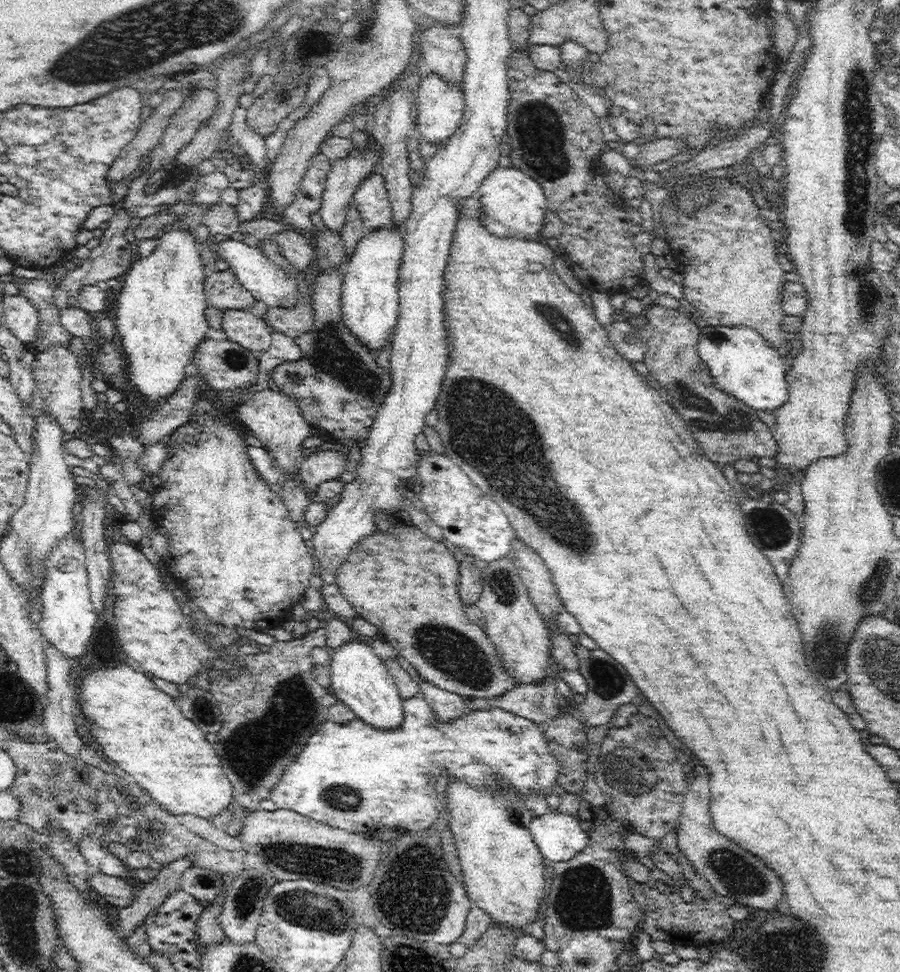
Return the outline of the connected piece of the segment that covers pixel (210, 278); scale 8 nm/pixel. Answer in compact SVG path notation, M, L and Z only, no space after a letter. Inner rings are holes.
M230 269L207 272L203 287L207 304L222 311L230 308L248 310L255 301L253 294L244 288Z

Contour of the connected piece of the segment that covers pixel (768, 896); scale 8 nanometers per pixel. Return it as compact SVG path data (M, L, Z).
M699 770L691 775L689 787L683 798L679 824L677 826L677 848L688 858L698 878L707 880L713 892L736 899L737 905L754 908L774 908L784 896L782 882L772 868L768 868L758 856L746 852L734 839L730 839L714 827L710 815L710 777Z

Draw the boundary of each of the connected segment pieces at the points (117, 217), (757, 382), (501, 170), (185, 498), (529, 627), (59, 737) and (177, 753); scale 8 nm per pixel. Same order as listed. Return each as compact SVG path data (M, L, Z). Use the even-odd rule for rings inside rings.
M124 207L118 209L109 220L107 220L105 226L102 229L102 235L100 236L101 242L98 248L91 250L90 257L84 260L84 263L74 270L67 270L66 276L64 276L61 284L57 285L54 291L53 303L55 307L61 311L68 306L77 306L77 296L80 292L80 288L88 285L95 285L100 280L107 281L110 278L121 277L131 267L131 246L124 237L124 232L131 225L137 222L137 219L132 216L131 212L128 212Z
M710 326L698 336L698 355L708 365L716 387L753 409L774 411L788 400L783 356L756 329L740 326Z
M498 166L484 179L477 196L482 202L479 219L494 236L541 239L544 215L548 211L547 198L541 184L531 176L512 166Z
M206 413L193 415L193 417L182 424L170 434L168 437L167 446L169 446L169 458L160 468L160 477L156 481L157 485L152 492L153 501L151 509L151 518L158 522L159 527L163 527L168 531L170 536L167 537L169 543L168 558L166 558L167 572L171 572L174 578L182 578L186 580L186 588L188 594L192 594L194 602L198 604L200 610L204 610L204 614L214 622L215 626L222 628L246 628L261 631L258 626L262 626L262 622L274 622L278 620L280 614L290 612L290 606L282 606L282 604L298 604L304 596L304 592L309 588L309 580L317 573L317 562L313 556L312 550L306 546L304 539L298 533L296 522L290 517L290 512L285 506L284 501L272 492L271 486L256 473L254 465L250 463L248 457L248 441L242 436L240 429L241 423L236 420L235 415L231 418L226 418L224 423L222 419L217 417L209 417Z
M504 556L498 560L492 560L488 566L481 569L483 579L483 590L477 607L483 612L485 619L485 633L494 643L496 654L508 671L508 674L514 679L516 685L532 684L546 679L546 667L551 660L550 654L550 635L545 626L544 620L536 610L534 603L529 598L526 586L521 580L518 569L512 564L509 556Z
M44 640L44 654L47 666L47 702L44 705L44 727L48 740L54 740L60 749L72 757L78 757L82 740L76 734L76 724L74 724L74 694L70 692L70 660L66 659L64 653L58 651L56 647Z
M124 662L114 668L92 670L82 680L78 694L78 706L82 714L90 720L96 744L100 744L98 748L102 748L114 764L120 766L128 775L132 775L132 780L170 814L195 814L212 820L231 803L233 786L221 767L215 746L208 742L205 734L194 722L182 716L176 701L162 692L152 679L146 677L145 672L138 672Z

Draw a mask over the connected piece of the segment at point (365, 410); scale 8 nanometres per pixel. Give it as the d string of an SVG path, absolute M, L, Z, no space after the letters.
M351 204L341 230L346 260L340 264L340 268L320 272L312 285L313 325L308 332L295 338L302 356L279 364L271 372L271 378L281 391L297 402L302 416L313 427L330 432L334 441L340 438L367 440L378 408L384 404L384 398L392 388L389 369L380 367L376 363L375 352L352 335L344 324L340 307L344 266L355 252L359 240L368 233L359 211Z

